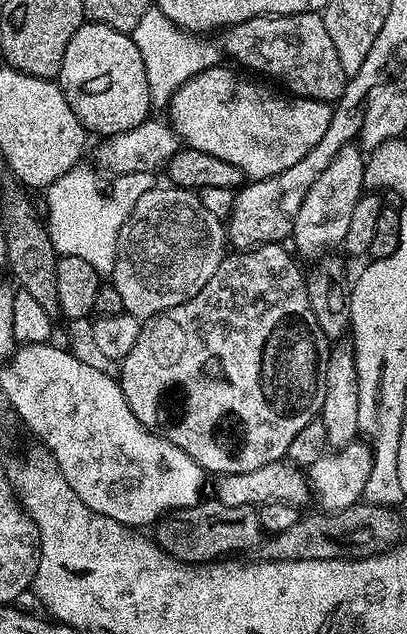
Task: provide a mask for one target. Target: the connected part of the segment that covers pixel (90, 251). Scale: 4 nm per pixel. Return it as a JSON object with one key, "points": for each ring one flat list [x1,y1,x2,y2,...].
{"points":[[85,167,67,170,63,178,44,189,44,215,58,257,83,258,83,262,91,262,91,266,95,266,97,273,109,274,115,266,119,230,123,230,123,222,127,222,131,210,135,210,135,202,155,186,155,180,148,172,108,176,96,167]]}

